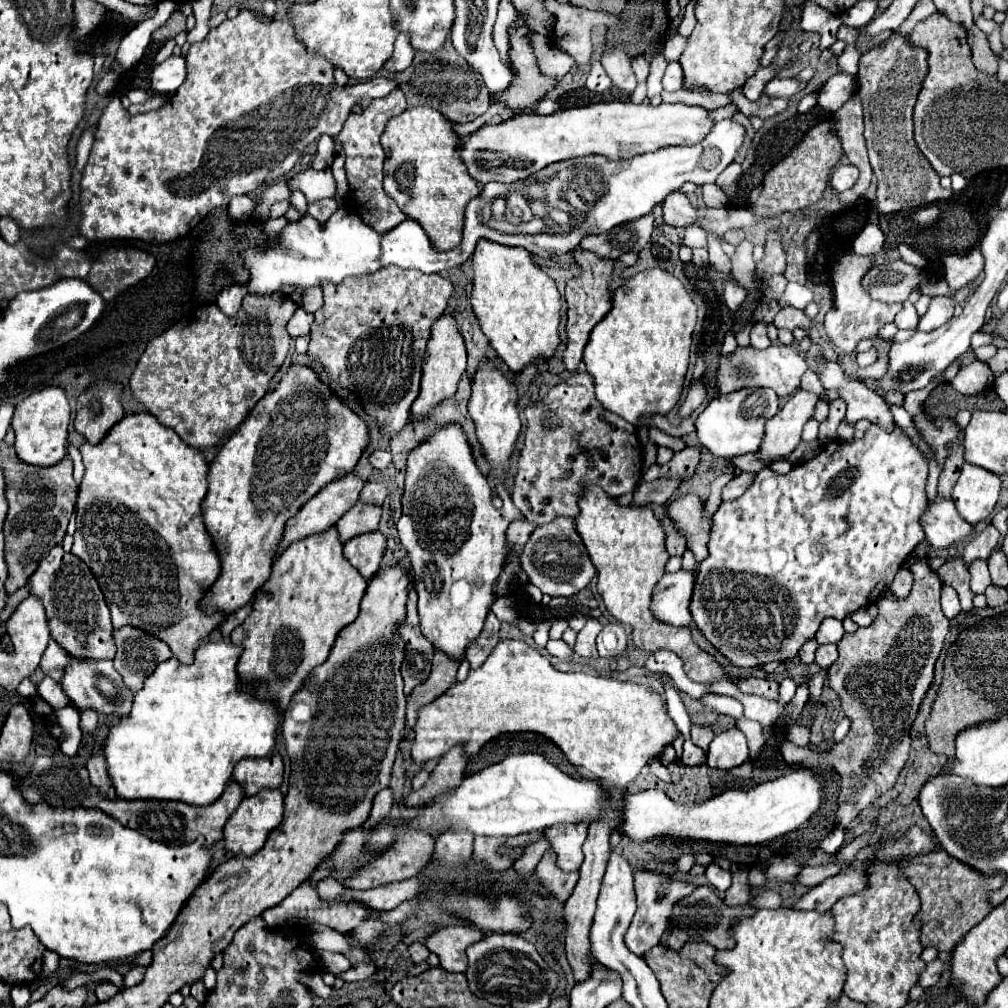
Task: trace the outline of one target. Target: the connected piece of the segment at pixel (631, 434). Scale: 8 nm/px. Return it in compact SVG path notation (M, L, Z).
M578 372L570 376L566 382L554 386L540 402L528 406L524 414L528 420L528 428L524 434L524 448L520 450L520 458L518 458L512 502L532 524L542 526L558 516L570 516L570 518L576 516L578 496L588 482L602 486L602 490L612 498L630 492L640 482L642 446L636 428L626 420L622 420L620 416L606 412L598 404L594 396L594 378L588 372Z

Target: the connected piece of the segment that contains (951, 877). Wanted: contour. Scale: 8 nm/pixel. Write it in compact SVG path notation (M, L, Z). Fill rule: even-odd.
M944 850L906 862L904 866L922 900L922 910L918 914L918 920L922 922L922 944L936 946L940 954L948 954L978 922L982 922L990 912L990 906L986 906L986 892L1002 884L1002 876L984 878L980 872L964 868L962 862L950 858Z

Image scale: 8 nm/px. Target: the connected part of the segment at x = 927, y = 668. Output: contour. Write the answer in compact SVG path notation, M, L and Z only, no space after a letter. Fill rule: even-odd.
M926 559L913 562L908 569L914 576L908 598L898 600L886 588L876 602L876 620L868 628L844 634L838 642L840 656L828 668L828 684L840 696L844 714L852 720L848 736L824 756L810 750L798 756L798 762L830 766L838 772L840 794L836 822L840 826L848 826L858 812L894 788L908 760L912 722L932 686L934 664L948 632L948 618L940 608L940 578L930 570Z

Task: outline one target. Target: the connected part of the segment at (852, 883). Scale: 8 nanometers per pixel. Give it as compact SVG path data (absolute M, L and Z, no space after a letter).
M850 866L840 874L830 876L818 886L810 888L792 908L828 912L836 900L840 900L842 896L850 896L854 892L860 892L862 888L866 888L866 878L858 874L858 866Z

